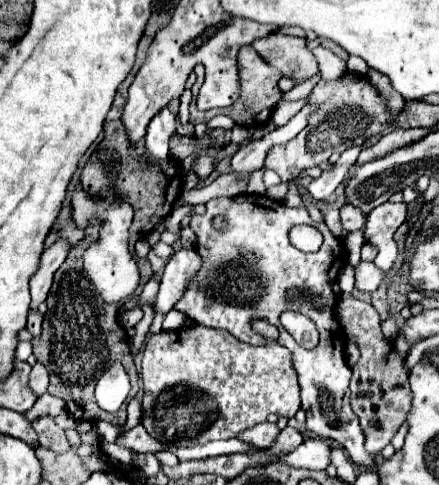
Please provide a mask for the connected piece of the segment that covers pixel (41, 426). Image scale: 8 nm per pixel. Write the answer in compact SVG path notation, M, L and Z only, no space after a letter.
M42 416L42 418L36 418L32 422L34 430L38 432L38 438L40 438L40 444L54 450L54 452L66 452L66 446L68 446L68 440L64 436L64 430L54 422L52 416Z

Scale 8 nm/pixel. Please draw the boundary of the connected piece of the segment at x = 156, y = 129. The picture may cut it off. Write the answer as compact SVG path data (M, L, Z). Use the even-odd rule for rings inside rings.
M162 108L146 128L146 166L156 168L162 158L168 158L168 140L176 134L176 114Z

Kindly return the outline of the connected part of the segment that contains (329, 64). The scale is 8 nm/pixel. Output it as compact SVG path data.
M316 46L312 48L312 54L318 60L318 69L322 79L332 80L342 76L342 72L346 72L346 62L340 60L334 52L330 52L324 46Z

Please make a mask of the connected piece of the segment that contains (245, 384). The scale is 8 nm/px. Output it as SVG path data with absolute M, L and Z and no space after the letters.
M256 320L252 328L258 334L267 333L270 342L266 346L252 346L236 340L226 330L194 326L180 328L174 332L158 332L148 338L142 352L142 382L144 382L144 402L142 402L142 424L158 440L196 446L210 440L234 438L238 432L264 422L270 414L292 418L300 410L300 388L298 376L292 368L292 352L276 342L278 329L266 322Z

